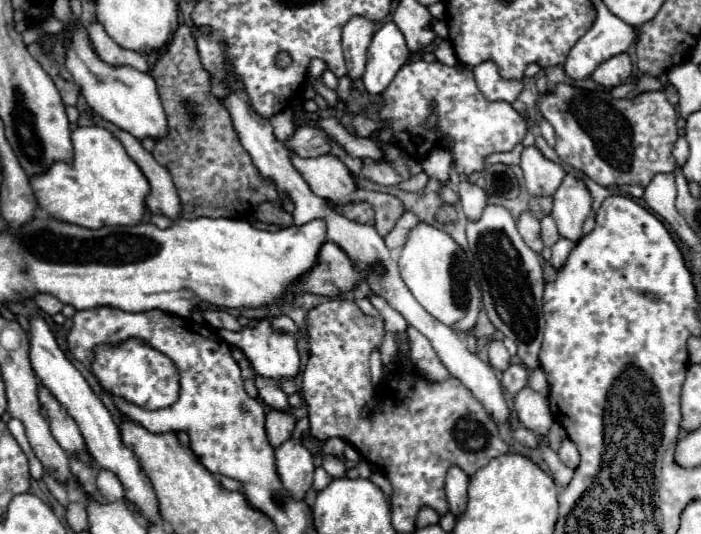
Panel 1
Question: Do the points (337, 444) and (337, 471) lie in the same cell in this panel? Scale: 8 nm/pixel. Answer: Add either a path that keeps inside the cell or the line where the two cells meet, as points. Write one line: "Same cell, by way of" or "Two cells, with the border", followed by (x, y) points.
Two cells, with the border (323, 454), (330, 454), (335, 455), (339, 458), (343, 458)

